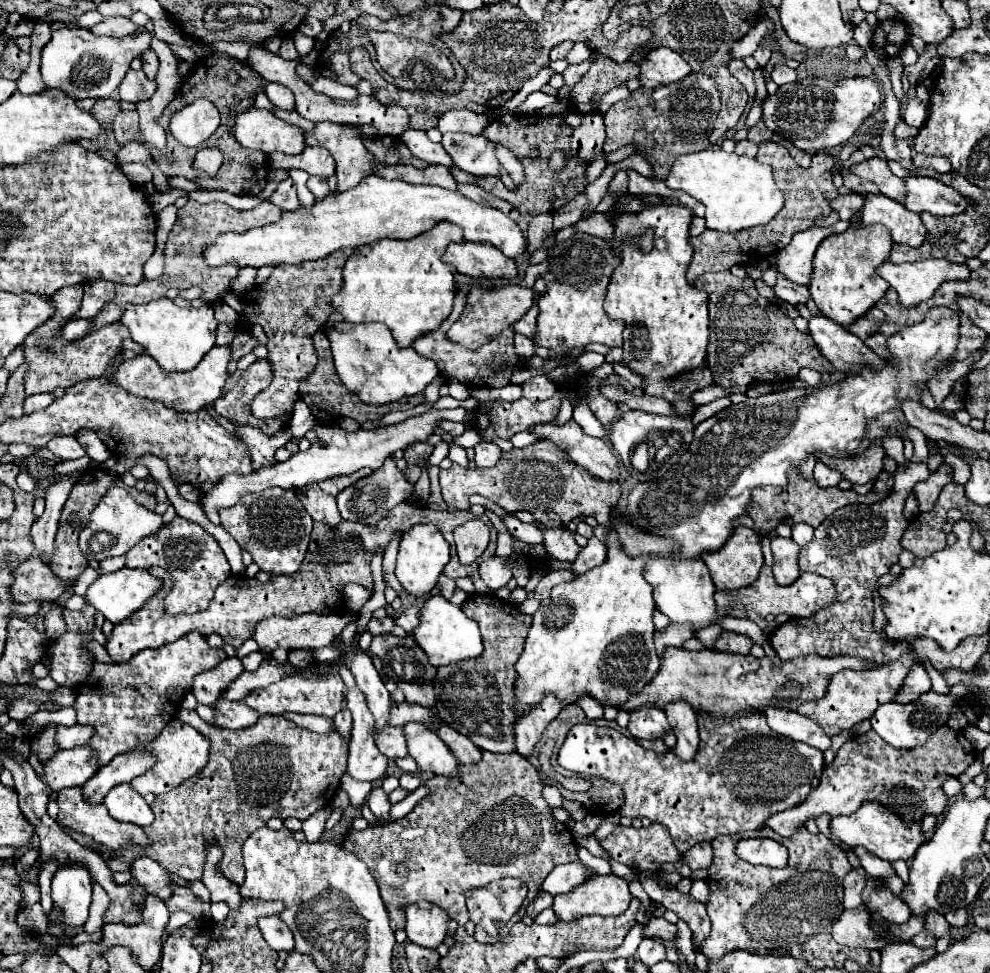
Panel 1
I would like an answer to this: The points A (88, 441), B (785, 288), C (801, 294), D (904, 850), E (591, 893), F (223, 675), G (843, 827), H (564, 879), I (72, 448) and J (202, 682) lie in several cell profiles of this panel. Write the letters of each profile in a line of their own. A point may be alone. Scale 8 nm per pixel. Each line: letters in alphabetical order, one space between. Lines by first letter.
A
B C
D G
E
F J
H
I

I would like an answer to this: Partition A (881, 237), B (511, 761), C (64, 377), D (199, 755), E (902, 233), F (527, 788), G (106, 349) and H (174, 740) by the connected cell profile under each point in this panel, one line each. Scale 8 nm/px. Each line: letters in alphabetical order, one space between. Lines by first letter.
A
B F
C G
D H
E

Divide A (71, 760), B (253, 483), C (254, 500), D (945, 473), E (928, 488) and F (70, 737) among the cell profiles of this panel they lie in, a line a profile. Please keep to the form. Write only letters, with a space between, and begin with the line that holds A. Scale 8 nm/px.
A
B
C
D E
F

